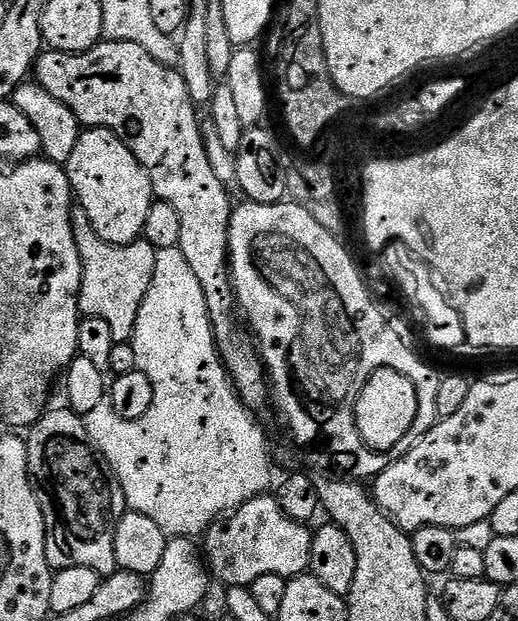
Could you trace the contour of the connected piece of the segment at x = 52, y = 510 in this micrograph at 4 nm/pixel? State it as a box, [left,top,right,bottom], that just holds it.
[27,409,126,577]

